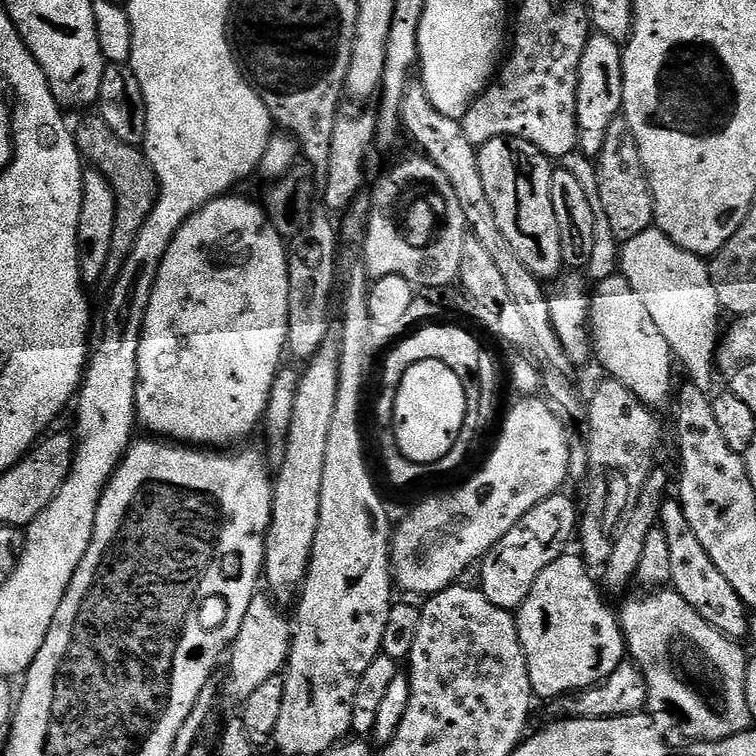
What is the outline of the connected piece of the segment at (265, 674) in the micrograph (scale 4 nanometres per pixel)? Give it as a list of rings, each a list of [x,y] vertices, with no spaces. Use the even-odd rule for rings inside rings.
[[[257,594],[252,597],[250,607],[246,609],[246,618],[242,618],[242,626],[238,630],[238,634],[232,640],[232,647],[228,660],[228,684],[226,680],[226,696],[237,702],[246,701],[261,686],[262,682],[267,682],[269,678],[281,675],[285,671],[288,662],[288,651],[292,645],[293,625],[286,617],[280,613],[280,608],[271,600],[271,595],[263,596]]]

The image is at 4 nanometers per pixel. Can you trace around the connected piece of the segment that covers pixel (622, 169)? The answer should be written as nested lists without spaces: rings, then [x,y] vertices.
[[[623,114],[616,116],[614,122],[610,122],[610,127],[606,130],[606,138],[602,142],[602,150],[594,157],[594,164],[596,164],[594,200],[598,205],[599,215],[602,217],[603,223],[604,220],[608,223],[613,238],[617,242],[638,238],[638,234],[653,227],[656,215],[654,214],[654,198],[650,190],[650,182],[646,170],[642,166],[642,154],[638,154],[638,142],[634,142],[634,134]]]

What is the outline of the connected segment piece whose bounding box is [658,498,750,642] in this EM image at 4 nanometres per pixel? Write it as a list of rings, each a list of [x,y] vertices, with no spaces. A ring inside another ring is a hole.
[[[665,499],[658,527],[666,534],[666,543],[670,545],[671,591],[686,598],[686,602],[690,602],[690,606],[694,606],[696,613],[706,622],[710,622],[714,630],[718,630],[723,636],[729,636],[734,641],[744,642],[748,636],[750,610],[742,602],[742,598],[738,598],[734,586],[726,582],[726,578],[718,571],[718,566],[714,566],[710,554],[706,554],[702,542],[698,542],[698,538],[694,535],[694,530],[690,530],[690,522],[686,522],[686,514],[682,514],[679,499]]]

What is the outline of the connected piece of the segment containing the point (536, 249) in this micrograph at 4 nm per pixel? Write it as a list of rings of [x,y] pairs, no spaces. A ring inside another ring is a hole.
[[[495,136],[490,138],[490,142],[479,145],[476,157],[482,187],[486,189],[486,198],[490,198],[490,210],[494,210],[494,218],[498,218],[498,230],[502,230],[506,242],[510,242],[510,250],[518,254],[522,266],[526,266],[526,270],[530,270],[541,282],[559,277],[565,262],[562,258],[562,240],[558,238],[558,222],[554,218],[554,202],[550,202],[553,161],[540,152],[538,146],[509,136]]]

